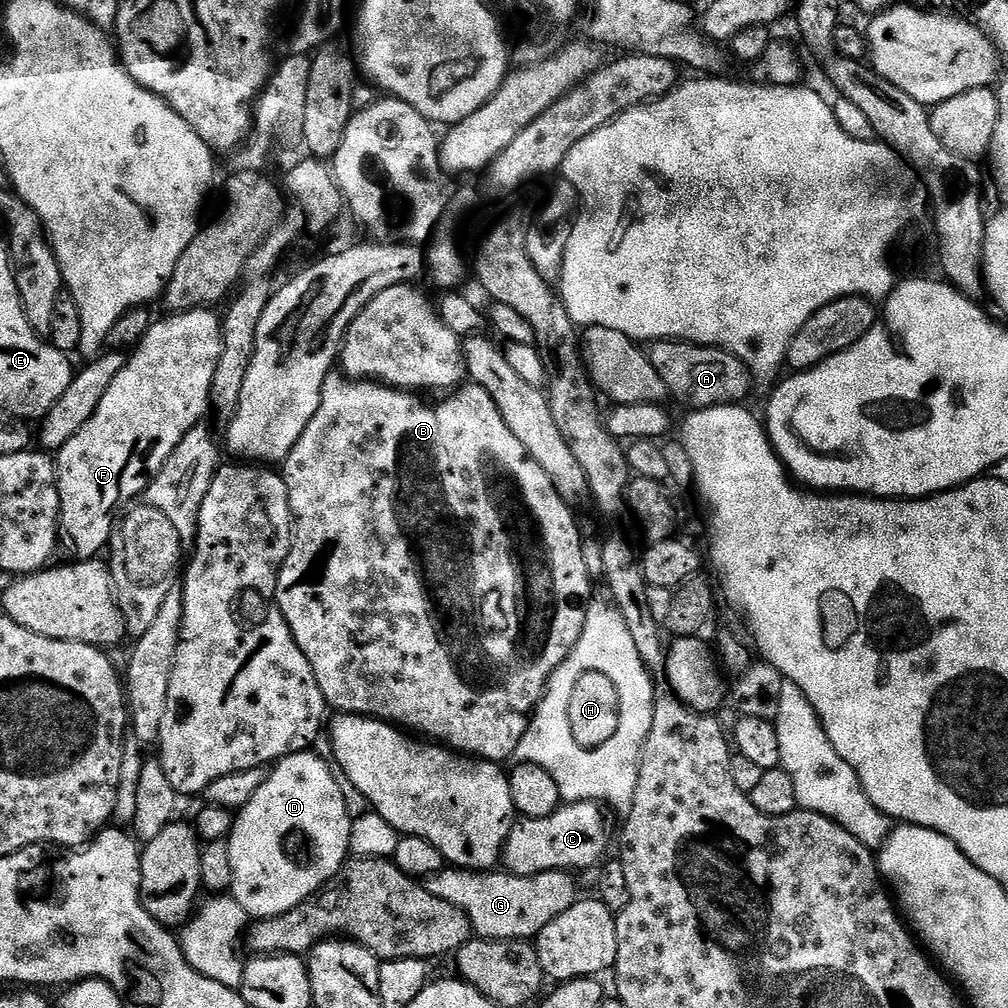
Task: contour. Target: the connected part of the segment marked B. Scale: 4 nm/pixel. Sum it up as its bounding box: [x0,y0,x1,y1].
[276,374,590,762]

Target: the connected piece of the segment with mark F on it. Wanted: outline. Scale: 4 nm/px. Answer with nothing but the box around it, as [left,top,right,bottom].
[54,308,222,562]

